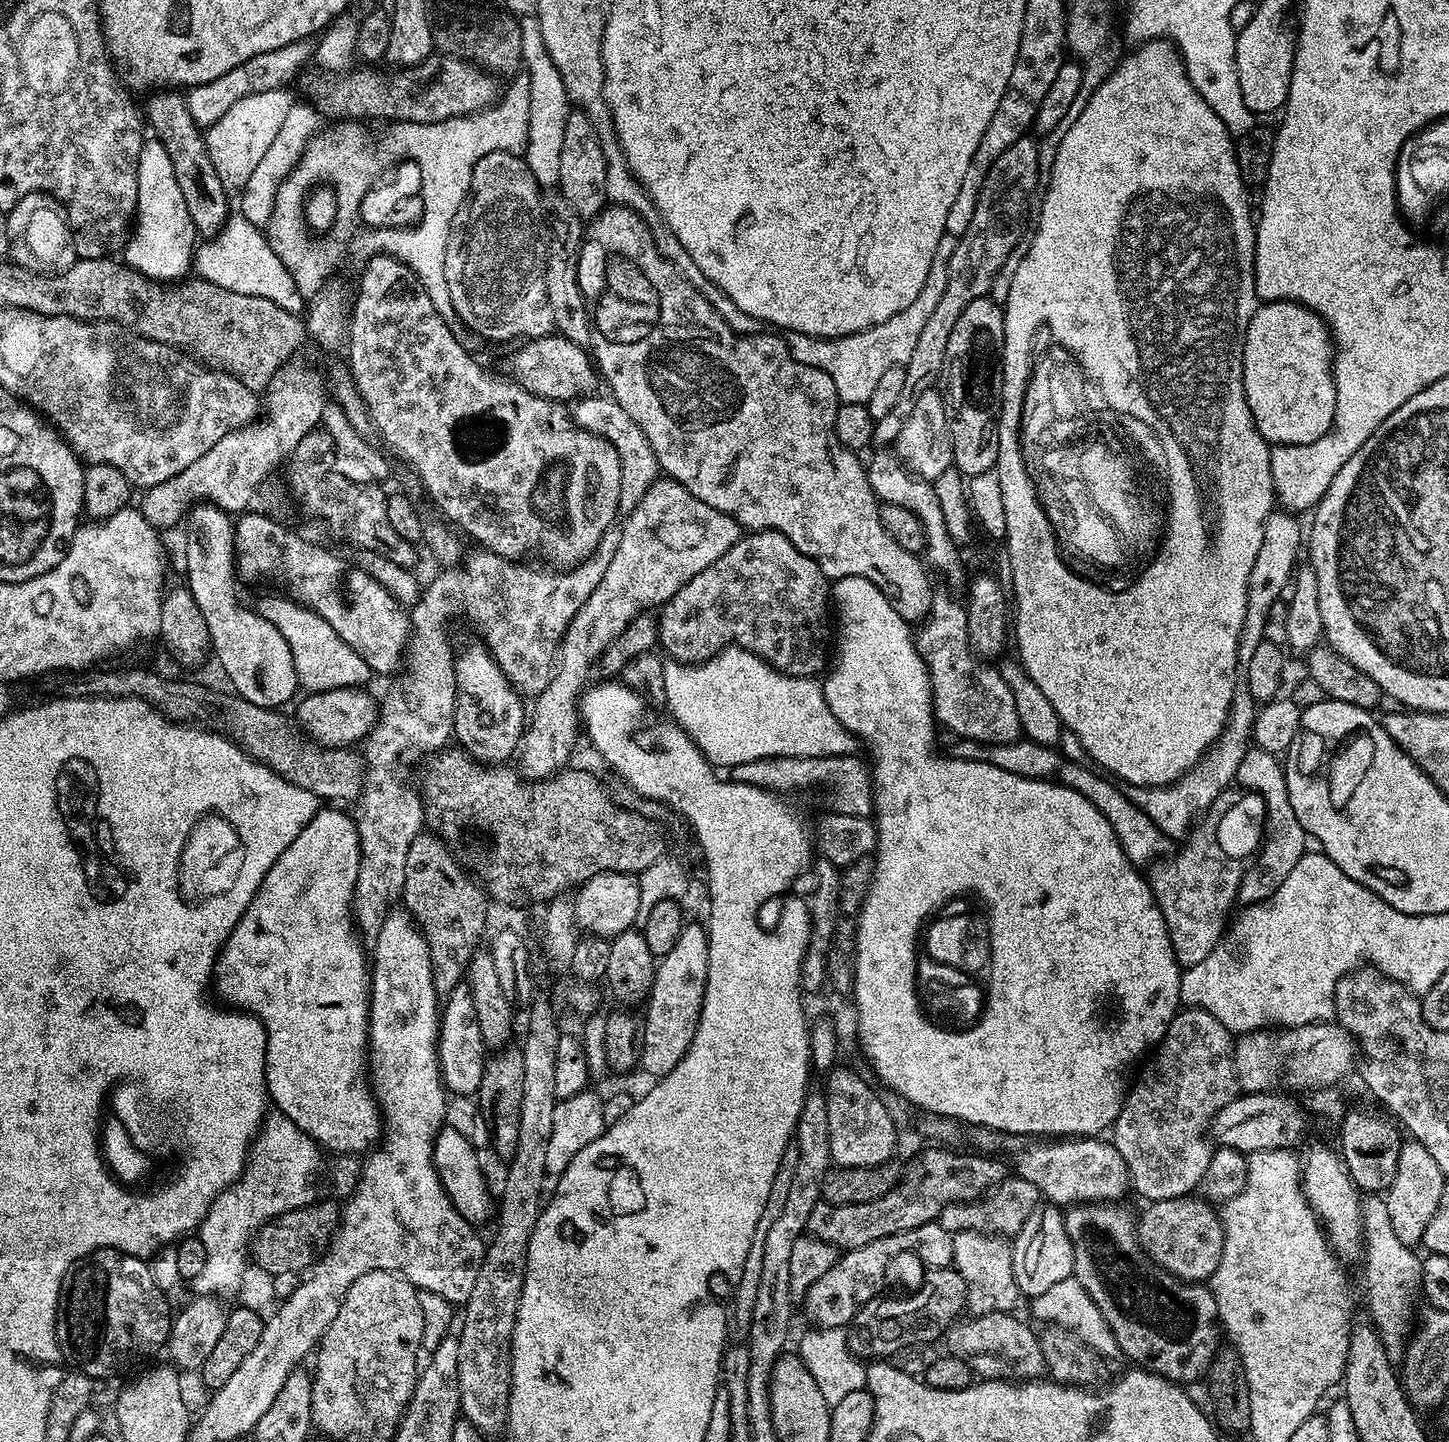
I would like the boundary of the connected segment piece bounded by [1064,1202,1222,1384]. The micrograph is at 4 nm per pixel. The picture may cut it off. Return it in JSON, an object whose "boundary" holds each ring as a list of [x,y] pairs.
{"boundary":[[[1120,1202],[1073,1204],[1064,1212],[1066,1234],[1074,1246],[1072,1276],[1094,1298],[1094,1306],[1102,1310],[1102,1318],[1110,1326],[1116,1347],[1137,1367],[1154,1372],[1179,1384],[1203,1379],[1222,1344],[1222,1325],[1218,1306],[1212,1297],[1211,1287],[1200,1282],[1180,1280],[1173,1272],[1158,1266],[1138,1242],[1137,1217]]]}

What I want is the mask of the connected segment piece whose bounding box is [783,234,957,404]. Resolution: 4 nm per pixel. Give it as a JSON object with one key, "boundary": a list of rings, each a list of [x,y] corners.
{"boundary":[[[944,235],[938,242],[938,250],[934,250],[934,262],[930,262],[930,274],[926,274],[926,286],[918,293],[918,298],[906,306],[906,310],[898,310],[894,318],[886,318],[873,328],[867,328],[861,332],[855,332],[849,336],[807,336],[801,332],[783,333],[786,346],[790,354],[798,362],[806,366],[814,366],[830,378],[834,378],[834,388],[838,390],[841,401],[846,404],[867,404],[871,394],[874,393],[874,386],[878,378],[890,367],[905,365],[914,350],[918,346],[918,338],[926,326],[930,313],[938,306],[942,293],[946,291],[946,274],[950,254],[954,254],[957,237]]]}

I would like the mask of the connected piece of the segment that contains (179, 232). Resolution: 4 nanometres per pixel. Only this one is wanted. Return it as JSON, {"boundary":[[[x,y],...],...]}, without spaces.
{"boundary":[[[145,139],[138,154],[138,202],[134,227],[122,249],[123,263],[152,282],[179,281],[189,275],[197,247],[198,233],[190,218],[190,210],[186,210],[186,198],[182,198],[178,178],[174,178],[170,154],[166,154],[166,146],[162,146],[160,140]]]}

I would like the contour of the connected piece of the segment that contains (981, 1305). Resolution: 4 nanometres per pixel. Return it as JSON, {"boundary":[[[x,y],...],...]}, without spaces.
{"boundary":[[[974,1230],[957,1232],[953,1235],[952,1241],[952,1267],[958,1274],[962,1274],[962,1282],[966,1282],[967,1311],[972,1316],[985,1316],[991,1312],[1011,1313],[1015,1309],[1012,1307],[1022,1300],[1012,1269],[1011,1243],[1005,1237]]]}

